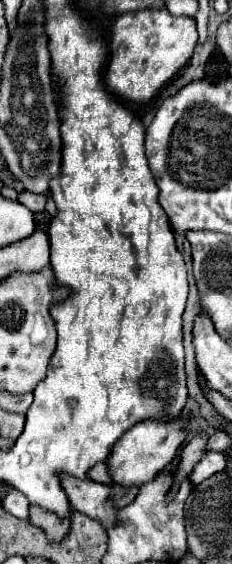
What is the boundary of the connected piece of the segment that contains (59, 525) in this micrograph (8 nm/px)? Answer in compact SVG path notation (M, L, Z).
M33 505L29 507L29 523L35 523L35 527L41 529L53 543L61 543L63 537L69 533L69 519L59 519L51 511Z

